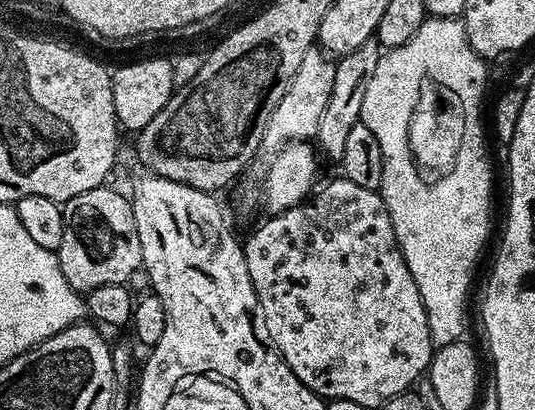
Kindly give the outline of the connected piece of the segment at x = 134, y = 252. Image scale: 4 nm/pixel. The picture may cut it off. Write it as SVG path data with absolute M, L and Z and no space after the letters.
M99 187L92 191L84 191L84 195L76 195L70 201L65 202L66 226L64 227L64 243L56 250L58 262L64 271L64 279L73 289L89 291L105 285L121 285L129 282L129 277L134 272L143 268L142 248L140 247L140 235L136 231L136 219L134 218L134 206L131 198L122 193L117 193L111 187Z

